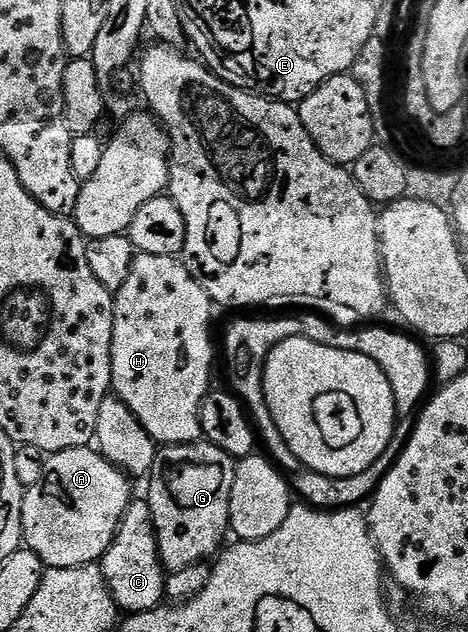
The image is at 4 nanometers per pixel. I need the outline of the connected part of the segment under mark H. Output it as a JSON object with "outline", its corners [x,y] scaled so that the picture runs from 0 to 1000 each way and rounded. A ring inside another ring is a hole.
{"outline":[[[331,402],[286,403],[280,434],[271,434],[271,446],[246,465],[241,478],[241,540],[237,541],[237,592],[241,593],[239,619],[297,661],[306,680],[323,687],[338,704],[417,703],[432,695],[429,687],[429,638],[451,619],[447,593],[455,589],[455,538],[447,533],[447,511],[455,506],[459,483],[444,465],[417,446],[417,440],[397,427],[393,416],[374,405],[333,405]]]}

